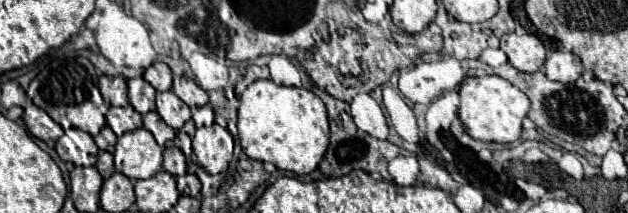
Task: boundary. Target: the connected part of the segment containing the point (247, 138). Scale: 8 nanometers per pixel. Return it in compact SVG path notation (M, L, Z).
M259 79L243 91L239 101L239 139L247 157L269 161L295 175L307 175L319 167L329 146L330 128L323 101L313 91Z

